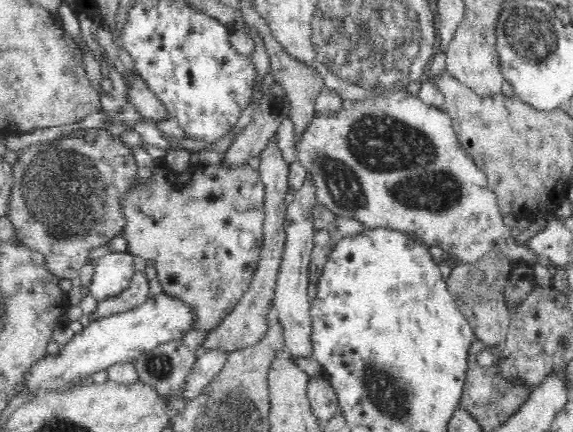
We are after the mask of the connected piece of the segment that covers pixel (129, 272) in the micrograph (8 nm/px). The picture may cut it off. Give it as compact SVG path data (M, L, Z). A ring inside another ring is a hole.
M129 251L110 252L94 262L89 290L97 302L113 299L130 285L135 274L132 258Z

